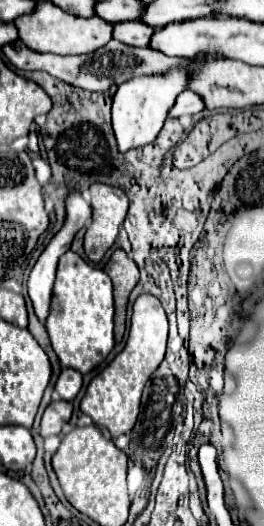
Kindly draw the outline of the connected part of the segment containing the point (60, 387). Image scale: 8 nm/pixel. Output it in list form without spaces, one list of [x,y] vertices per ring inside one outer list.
[[[64,368],[58,382],[56,382],[56,392],[62,400],[72,402],[82,388],[82,374],[72,368]]]

